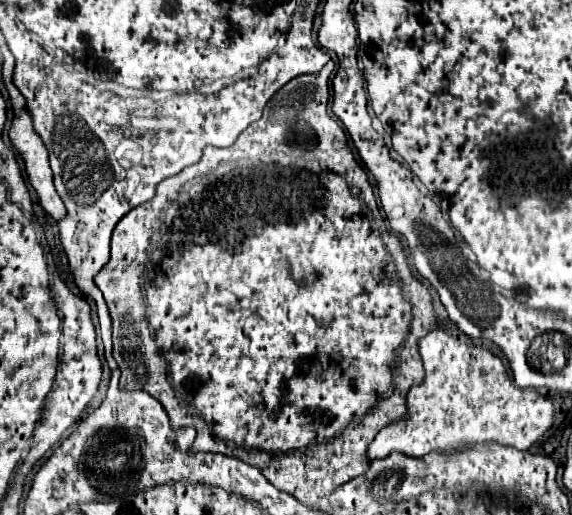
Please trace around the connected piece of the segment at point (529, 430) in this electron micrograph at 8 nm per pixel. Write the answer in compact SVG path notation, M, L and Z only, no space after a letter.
M437 328L431 330L421 342L419 352L425 364L425 380L419 386L413 386L407 394L407 416L399 422L393 422L385 426L375 440L369 444L367 456L371 460L385 458L393 450L403 452L413 458L423 458L431 450L461 450L471 446L473 442L487 442L493 440L503 446L513 446L517 450L527 450L533 442L537 442L551 426L553 426L553 404L547 396L539 394L537 390L523 390L519 388L511 376L507 374L507 368L503 366L501 358L491 354L487 348L479 344L463 344L455 336L449 336L445 330Z

